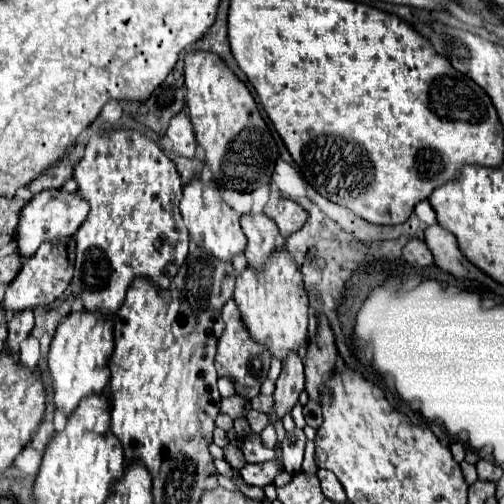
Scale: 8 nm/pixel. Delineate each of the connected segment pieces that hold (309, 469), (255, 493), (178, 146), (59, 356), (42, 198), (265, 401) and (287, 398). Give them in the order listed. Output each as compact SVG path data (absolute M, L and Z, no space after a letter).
M307 440L305 445L302 471L315 475L318 471L318 468L315 466L315 446L312 440Z
M234 469L235 473L238 475L235 475L232 480L237 486L237 488L248 498L254 499L254 500L261 500L261 502L265 499L265 493L262 488L257 486L251 486L246 484L241 477L239 470Z
M181 110L181 112L169 122L167 138L171 140L173 150L175 150L177 154L187 156L187 158L193 158L193 156L195 156L195 132L193 132L193 126L191 126L191 120L189 120L187 110Z
M71 312L65 316L53 336L49 350L49 370L53 376L55 406L71 414L81 398L101 392L109 384L109 356L113 354L113 324L101 312Z
M43 190L43 192L35 194L21 210L21 220L17 226L19 254L23 258L29 258L29 256L33 256L33 252L37 252L37 248L45 240L55 240L55 238L75 234L77 228L81 226L81 222L87 218L87 212L89 212L89 204L87 204L87 200L81 200L81 196L77 196L77 192Z
M259 394L251 400L251 405L253 409L261 412L266 412L267 414L272 411L273 404L274 398L272 397L272 395L266 396L263 394Z
M289 352L283 360L283 370L277 378L275 388L275 414L283 418L283 414L291 412L299 394L305 390L305 374L303 374L303 360L297 352Z

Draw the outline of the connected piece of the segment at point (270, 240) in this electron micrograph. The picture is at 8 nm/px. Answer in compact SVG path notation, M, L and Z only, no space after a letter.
M267 214L241 216L241 228L247 236L247 248L245 248L247 262L257 268L257 264L263 264L267 256L273 252L279 228Z

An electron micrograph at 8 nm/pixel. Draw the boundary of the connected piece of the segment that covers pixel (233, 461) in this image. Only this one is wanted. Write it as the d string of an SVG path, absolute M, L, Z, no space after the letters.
M229 443L224 448L225 460L234 468L241 470L245 466L246 461L240 448Z

